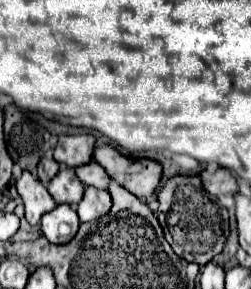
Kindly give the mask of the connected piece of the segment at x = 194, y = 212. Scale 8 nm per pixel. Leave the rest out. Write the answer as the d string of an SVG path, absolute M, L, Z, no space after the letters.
M173 176L159 190L159 212L163 212L163 232L175 254L187 262L197 262L199 266L211 262L221 254L227 236L227 214L219 214L219 204L201 186L199 176Z

